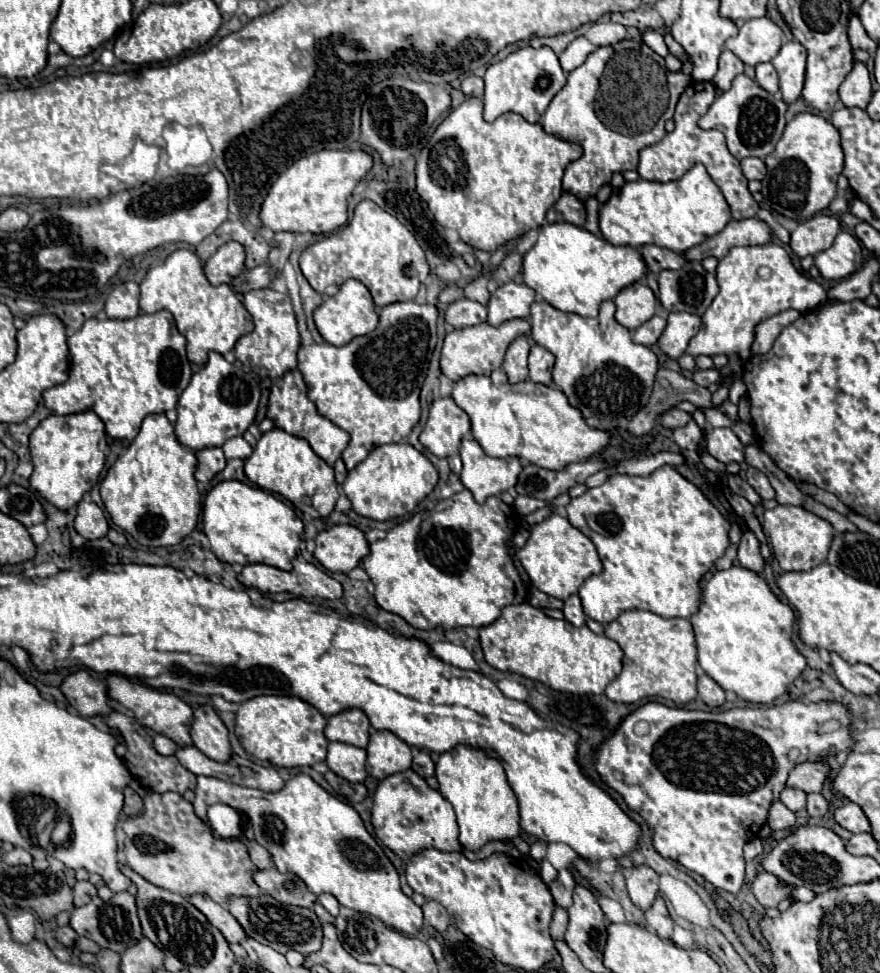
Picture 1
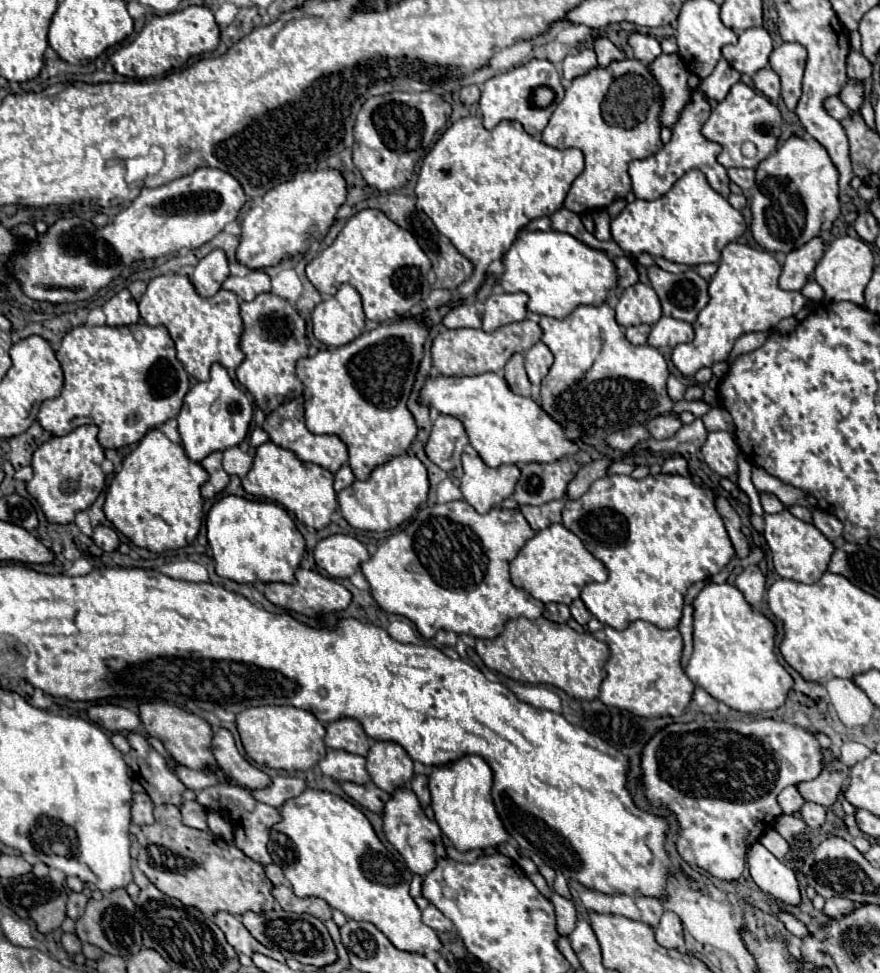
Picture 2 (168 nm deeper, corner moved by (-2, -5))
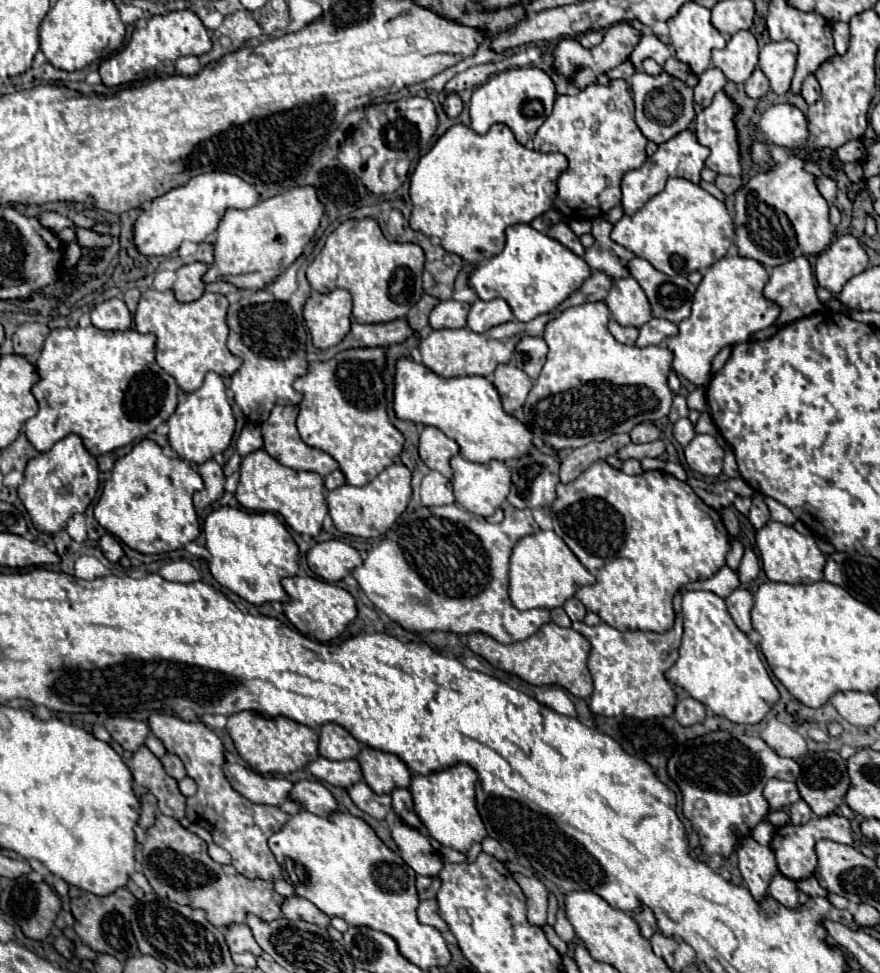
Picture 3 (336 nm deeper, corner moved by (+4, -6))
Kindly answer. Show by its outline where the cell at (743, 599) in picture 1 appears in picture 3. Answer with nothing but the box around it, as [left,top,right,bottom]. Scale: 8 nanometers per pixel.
[667,592,779,724]

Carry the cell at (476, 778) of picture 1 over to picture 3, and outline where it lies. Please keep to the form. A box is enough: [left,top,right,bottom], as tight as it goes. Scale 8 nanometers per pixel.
[409,764,487,854]

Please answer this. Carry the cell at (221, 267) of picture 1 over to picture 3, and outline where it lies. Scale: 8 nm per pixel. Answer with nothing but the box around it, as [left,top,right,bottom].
[173,262,207,302]

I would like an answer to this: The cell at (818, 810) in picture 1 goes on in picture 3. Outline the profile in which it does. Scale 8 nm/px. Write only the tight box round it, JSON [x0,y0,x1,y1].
[789,800,813,826]

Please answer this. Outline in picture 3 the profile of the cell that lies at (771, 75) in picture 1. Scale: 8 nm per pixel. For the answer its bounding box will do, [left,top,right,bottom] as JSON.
[745,68,769,100]

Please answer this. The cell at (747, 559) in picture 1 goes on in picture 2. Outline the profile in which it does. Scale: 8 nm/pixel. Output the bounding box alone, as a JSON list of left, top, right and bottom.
[735,565,765,609]

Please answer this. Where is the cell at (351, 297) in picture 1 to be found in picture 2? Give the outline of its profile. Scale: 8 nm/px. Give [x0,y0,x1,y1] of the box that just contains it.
[313,285,365,347]

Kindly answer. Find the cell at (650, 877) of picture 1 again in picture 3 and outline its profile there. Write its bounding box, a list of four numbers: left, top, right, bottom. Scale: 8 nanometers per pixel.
[635,906,657,938]

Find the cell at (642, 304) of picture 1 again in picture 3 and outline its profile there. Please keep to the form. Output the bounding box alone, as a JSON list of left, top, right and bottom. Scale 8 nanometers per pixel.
[605,278,651,328]

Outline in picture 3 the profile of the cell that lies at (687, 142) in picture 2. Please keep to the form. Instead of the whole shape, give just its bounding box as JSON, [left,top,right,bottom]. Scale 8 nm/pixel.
[621,130,709,214]

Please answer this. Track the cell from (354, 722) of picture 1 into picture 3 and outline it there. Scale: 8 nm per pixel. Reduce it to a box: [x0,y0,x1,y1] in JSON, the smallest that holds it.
[319,724,361,760]

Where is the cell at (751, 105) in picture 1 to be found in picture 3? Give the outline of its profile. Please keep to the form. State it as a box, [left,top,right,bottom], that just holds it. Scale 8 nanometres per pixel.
[695,90,743,176]

